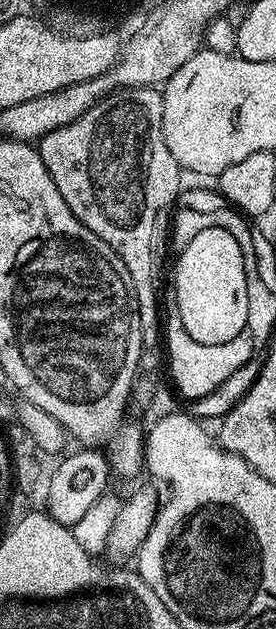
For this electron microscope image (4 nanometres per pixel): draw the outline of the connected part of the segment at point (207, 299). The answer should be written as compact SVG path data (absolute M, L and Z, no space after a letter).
M210 224L201 228L194 232L191 243L187 243L187 247L176 254L177 270L173 273L173 293L177 296L174 297L175 303L179 307L179 319L183 319L186 338L195 344L221 344L245 331L249 323L249 292L243 251L231 231L223 231L223 227Z

